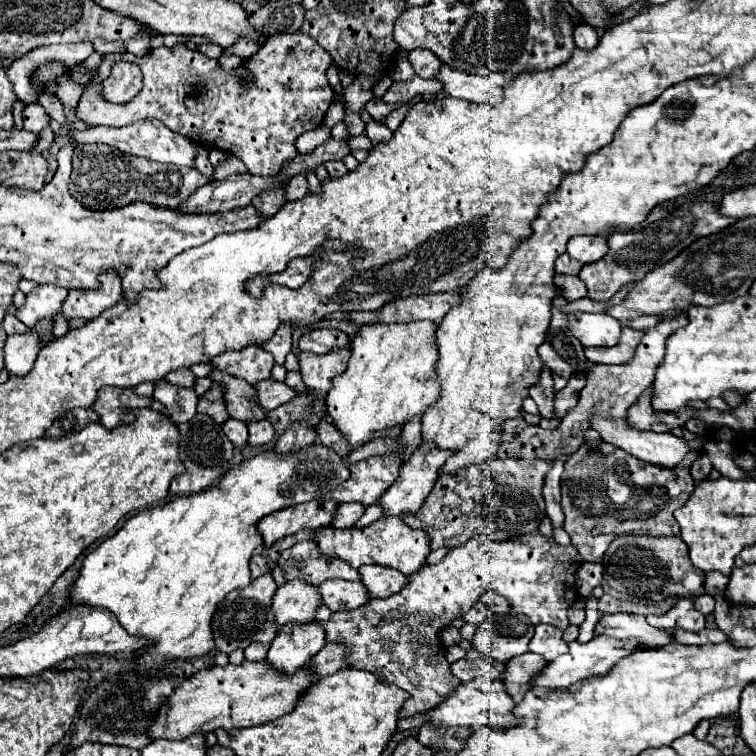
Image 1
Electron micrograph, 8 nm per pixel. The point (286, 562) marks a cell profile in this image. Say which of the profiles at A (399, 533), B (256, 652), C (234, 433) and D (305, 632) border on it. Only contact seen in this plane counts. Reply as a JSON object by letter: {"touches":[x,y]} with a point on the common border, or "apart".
{"A":{"touches":[333,556]},"B":"apart","C":"apart","D":"apart"}

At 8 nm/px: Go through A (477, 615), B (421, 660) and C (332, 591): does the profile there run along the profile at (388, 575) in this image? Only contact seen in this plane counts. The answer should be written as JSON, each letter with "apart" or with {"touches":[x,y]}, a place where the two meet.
{"A":"apart","B":{"touches":[394,592]},"C":{"touches":[365,588]}}

